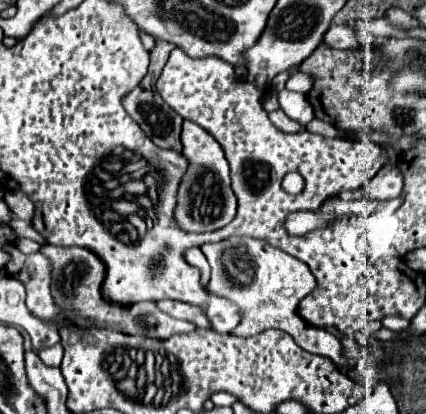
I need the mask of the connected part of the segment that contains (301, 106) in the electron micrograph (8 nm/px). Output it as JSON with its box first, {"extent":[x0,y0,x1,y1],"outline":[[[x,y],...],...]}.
{"extent":[278,90,314,126],"outline":[[[282,90],[278,94],[278,102],[280,102],[280,108],[284,110],[284,114],[288,118],[292,118],[294,122],[300,122],[300,126],[306,126],[314,118],[312,106],[310,106],[310,102],[306,100],[304,94]]]}

